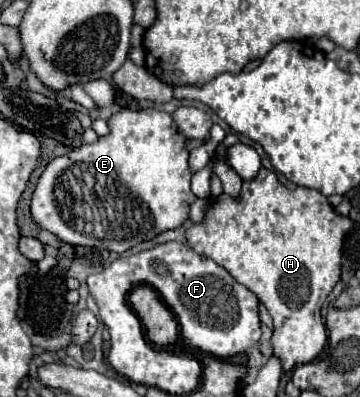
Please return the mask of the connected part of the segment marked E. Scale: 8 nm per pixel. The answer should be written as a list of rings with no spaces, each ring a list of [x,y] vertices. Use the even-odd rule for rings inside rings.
[[[122,109],[108,119],[110,133],[100,137],[96,143],[82,145],[70,151],[70,155],[56,157],[48,163],[38,179],[32,195],[30,211],[34,221],[54,233],[60,241],[84,247],[102,247],[108,251],[124,253],[142,241],[150,241],[164,231],[178,229],[190,215],[190,205],[196,195],[190,189],[192,171],[188,165],[190,151],[186,149],[188,139],[178,131],[176,123],[166,111],[158,109]],[[86,201],[88,201],[88,233],[86,233]]]

